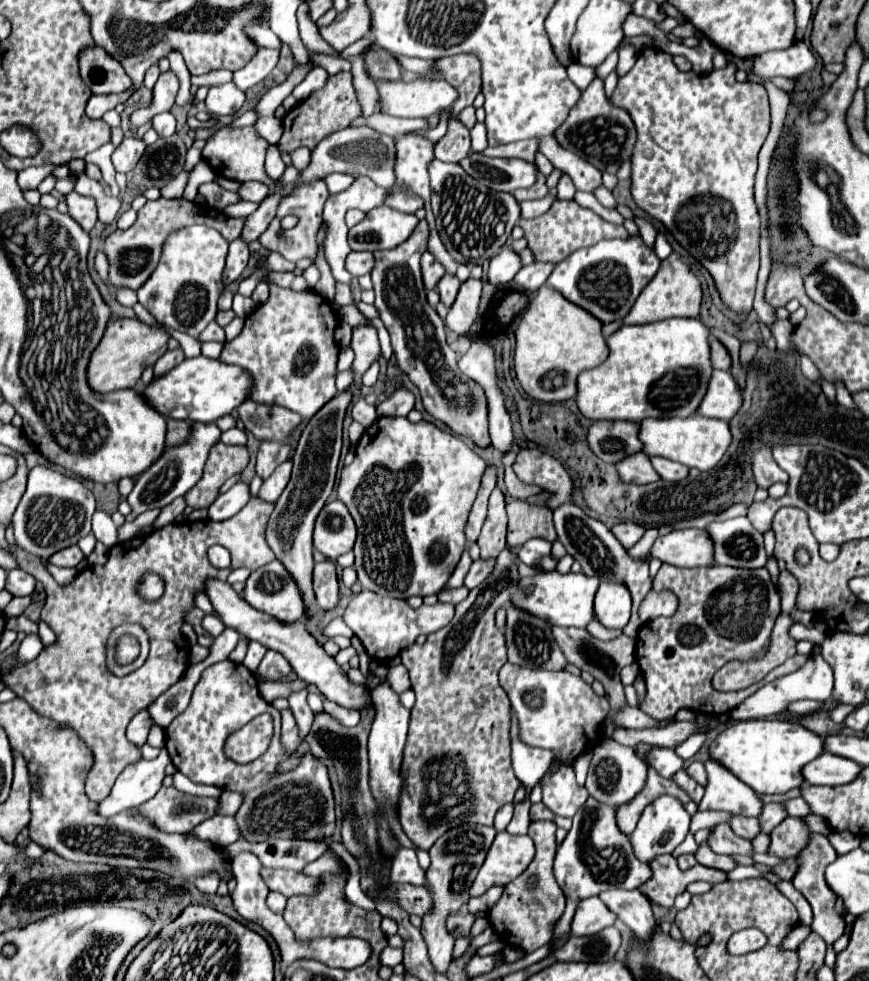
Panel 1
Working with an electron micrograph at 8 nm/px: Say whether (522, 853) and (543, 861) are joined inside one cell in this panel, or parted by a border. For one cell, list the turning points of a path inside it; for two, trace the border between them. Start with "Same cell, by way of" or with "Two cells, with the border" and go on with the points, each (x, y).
Two cells, with the border (504, 886), (514, 881), (519, 875), (522, 875), (531, 864), (533, 857), (535, 857), (535, 843), (533, 843), (533, 839), (528, 835)

